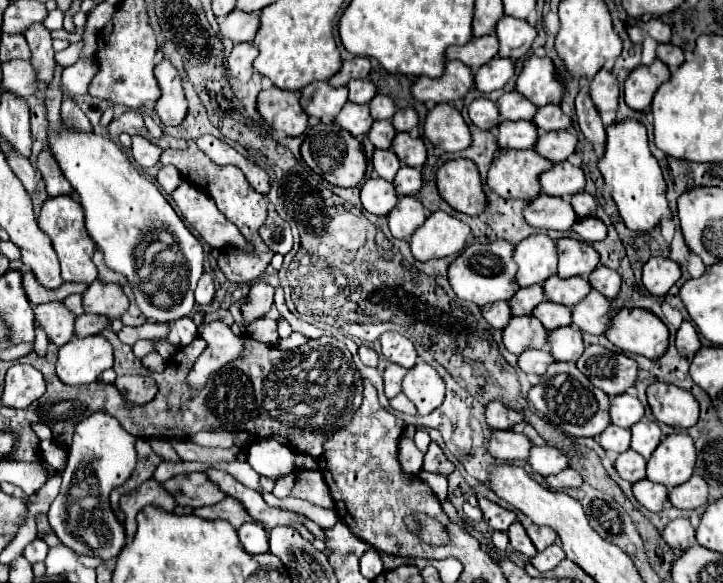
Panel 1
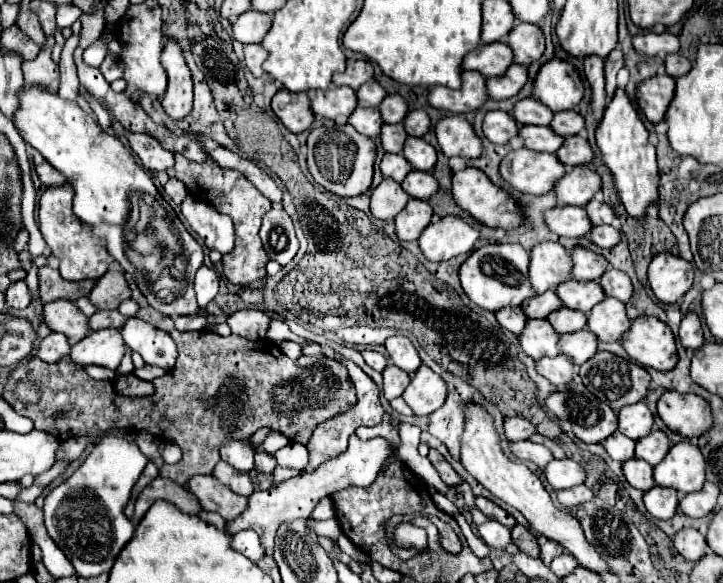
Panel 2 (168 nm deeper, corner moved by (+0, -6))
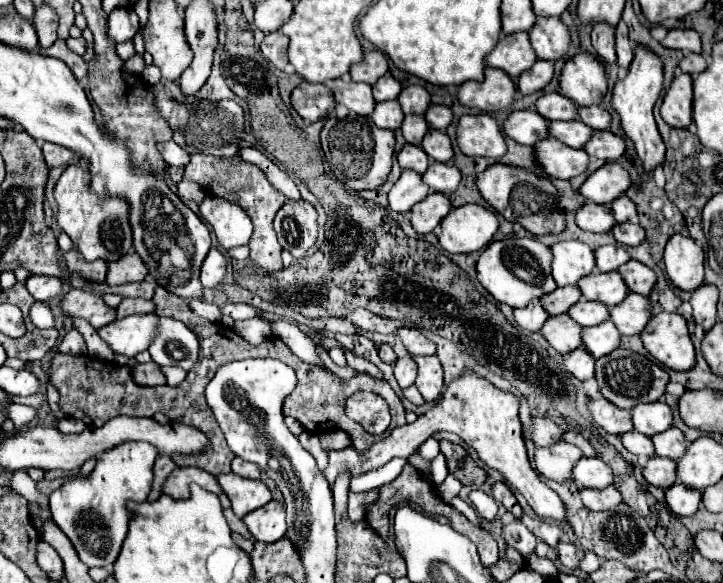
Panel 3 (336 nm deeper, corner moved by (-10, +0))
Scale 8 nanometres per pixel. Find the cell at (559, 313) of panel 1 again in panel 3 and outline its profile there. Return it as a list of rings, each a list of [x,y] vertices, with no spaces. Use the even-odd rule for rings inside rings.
[[[580,300],[576,302],[570,310],[568,310],[568,316],[574,318],[580,326],[596,326],[596,324],[602,324],[610,318],[610,312],[608,312],[608,306],[600,304],[600,302],[590,302],[590,300]]]

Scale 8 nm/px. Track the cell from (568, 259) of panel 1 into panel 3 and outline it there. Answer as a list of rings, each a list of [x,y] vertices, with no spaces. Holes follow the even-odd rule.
[[[616,244],[616,246],[600,246],[596,250],[596,266],[598,266],[600,272],[618,270],[628,260],[630,260],[630,256],[624,250],[624,246],[620,246],[620,244]]]

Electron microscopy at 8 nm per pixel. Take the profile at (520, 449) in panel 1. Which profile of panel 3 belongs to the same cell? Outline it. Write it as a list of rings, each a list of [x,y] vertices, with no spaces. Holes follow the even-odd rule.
[[[560,442],[548,448],[536,450],[536,470],[556,482],[570,482],[572,480],[572,468],[582,458],[582,450],[574,444]]]

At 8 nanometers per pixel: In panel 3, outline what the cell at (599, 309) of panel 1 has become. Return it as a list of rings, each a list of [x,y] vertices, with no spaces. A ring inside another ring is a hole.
[[[630,292],[622,304],[610,308],[610,320],[624,336],[640,334],[650,318],[652,318],[652,302],[646,296],[634,292]]]

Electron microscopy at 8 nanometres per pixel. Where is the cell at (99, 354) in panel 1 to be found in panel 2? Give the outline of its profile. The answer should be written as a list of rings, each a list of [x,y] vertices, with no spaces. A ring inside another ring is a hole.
[[[106,328],[106,330],[90,332],[78,344],[74,344],[70,350],[70,358],[80,368],[104,366],[116,370],[120,366],[124,350],[126,346],[122,342],[120,330]]]

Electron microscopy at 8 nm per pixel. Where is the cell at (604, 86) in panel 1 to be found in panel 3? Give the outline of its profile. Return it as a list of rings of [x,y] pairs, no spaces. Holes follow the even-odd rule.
[[[620,20],[616,26],[616,54],[618,54],[618,66],[628,68],[634,58],[634,48],[628,40],[628,26],[624,24],[624,20]]]

